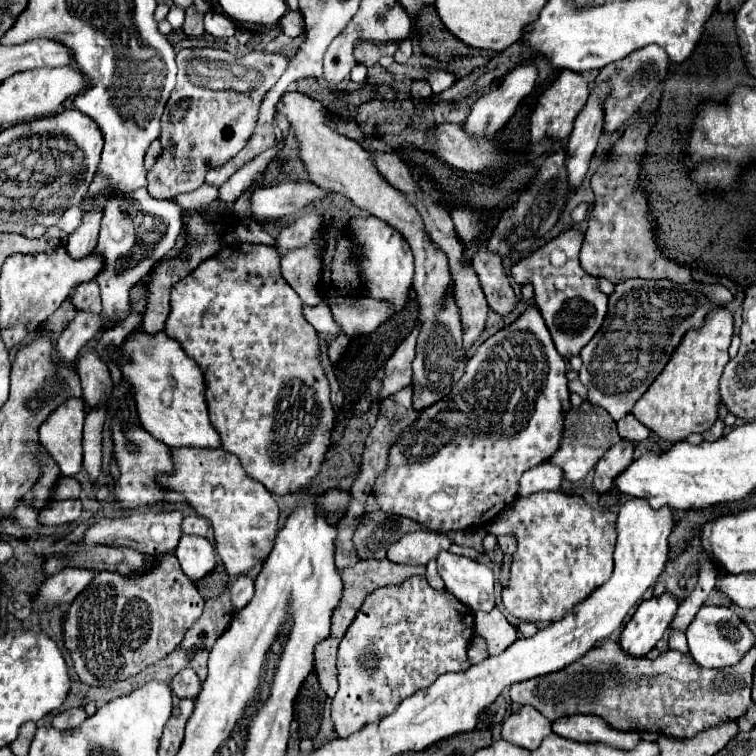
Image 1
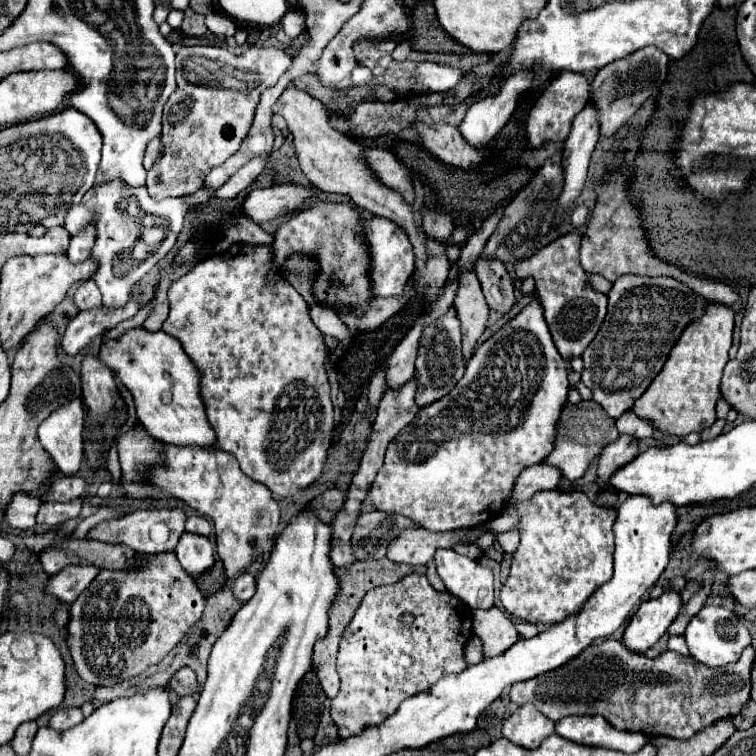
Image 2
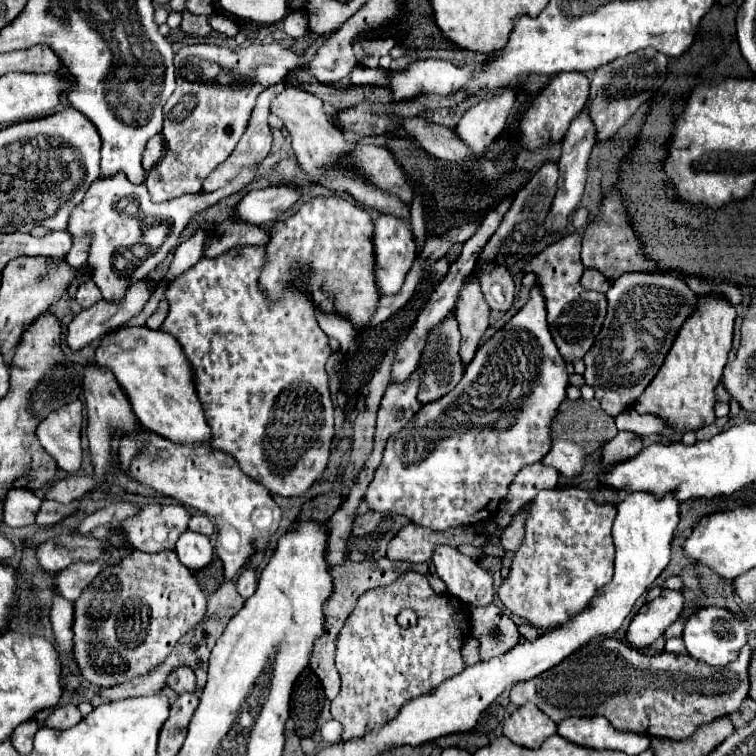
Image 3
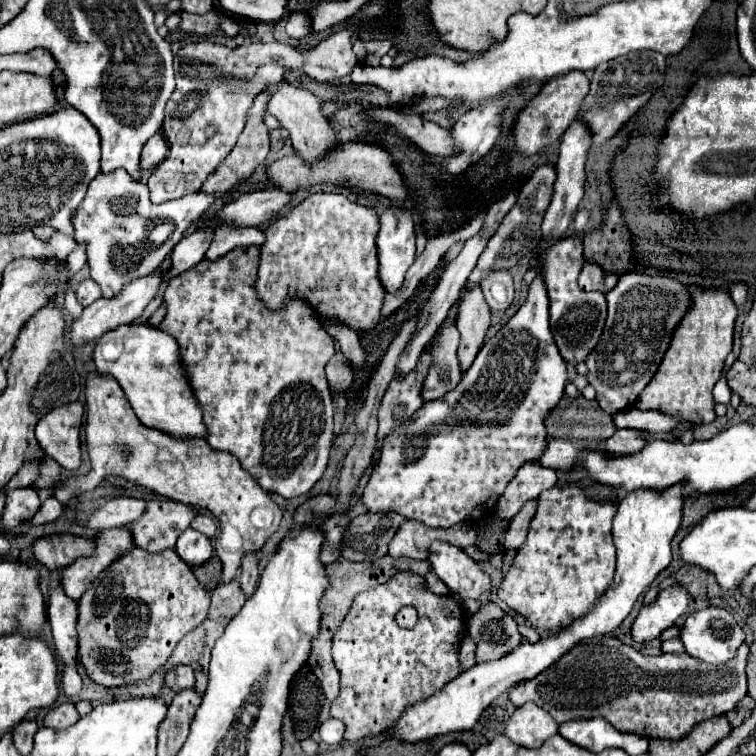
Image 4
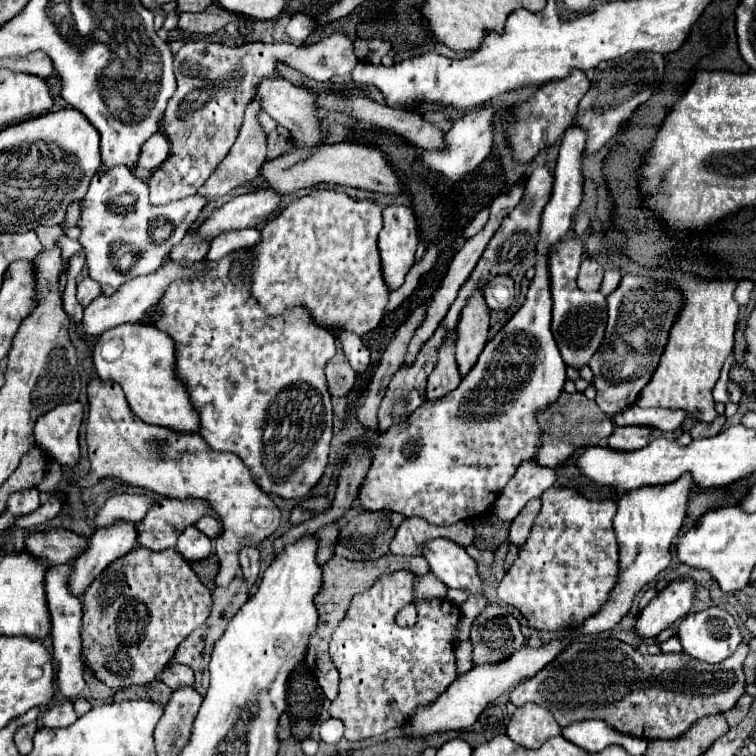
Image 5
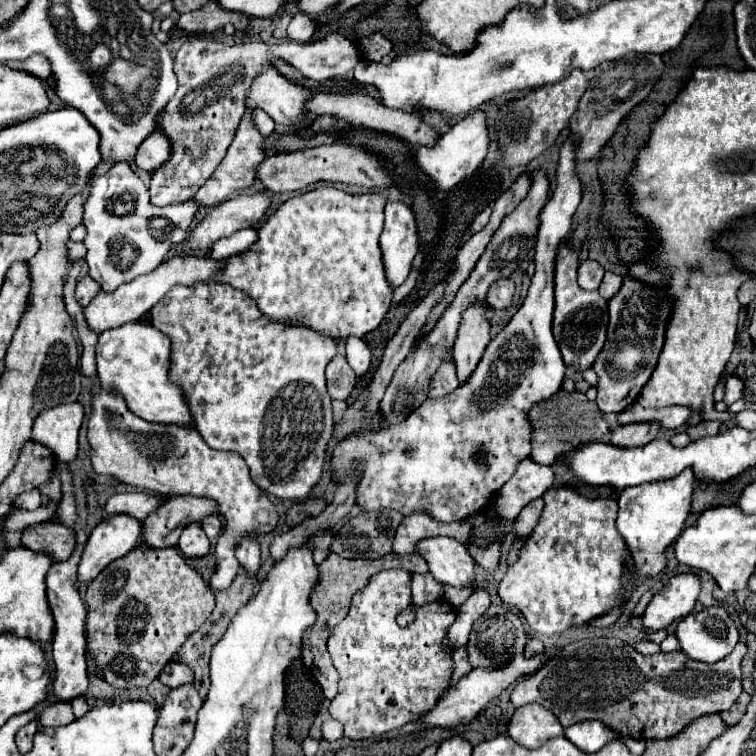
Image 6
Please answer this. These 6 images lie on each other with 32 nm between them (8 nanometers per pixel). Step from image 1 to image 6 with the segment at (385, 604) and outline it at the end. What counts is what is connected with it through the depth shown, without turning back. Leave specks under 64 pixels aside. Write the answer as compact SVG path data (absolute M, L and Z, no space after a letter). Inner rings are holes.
M384 570L376 574L370 584L356 596L352 596L348 616L336 626L328 640L328 652L340 674L338 696L330 704L330 716L340 720L344 736L350 740L364 740L386 734L408 722L414 722L422 712L428 712L452 678L452 654L444 650L448 628L456 620L456 608L446 600L436 600L424 606L416 606L414 624L400 628L396 624L398 612L412 604L410 590L412 574L406 570Z

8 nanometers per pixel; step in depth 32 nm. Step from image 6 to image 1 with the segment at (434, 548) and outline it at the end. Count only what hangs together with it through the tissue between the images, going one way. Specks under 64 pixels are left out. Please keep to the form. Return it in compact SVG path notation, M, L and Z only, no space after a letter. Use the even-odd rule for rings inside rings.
M440 552L438 572L446 584L446 590L474 612L490 612L496 606L494 574L488 566L480 566L476 560L464 556Z

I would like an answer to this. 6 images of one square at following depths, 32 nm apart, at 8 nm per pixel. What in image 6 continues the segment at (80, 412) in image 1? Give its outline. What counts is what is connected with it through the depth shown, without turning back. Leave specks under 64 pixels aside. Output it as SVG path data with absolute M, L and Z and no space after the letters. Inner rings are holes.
M80 402L60 404L36 418L32 440L50 448L58 462L72 462L78 456L78 430L82 426L84 408Z

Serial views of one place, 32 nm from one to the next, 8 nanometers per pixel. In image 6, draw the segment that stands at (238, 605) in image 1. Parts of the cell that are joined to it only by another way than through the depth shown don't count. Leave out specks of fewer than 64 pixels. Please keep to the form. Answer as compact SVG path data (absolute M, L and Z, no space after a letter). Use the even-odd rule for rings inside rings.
M248 540L248 542L242 542L238 548L236 548L236 558L240 560L242 568L256 576L258 570L260 570L260 546L256 540Z

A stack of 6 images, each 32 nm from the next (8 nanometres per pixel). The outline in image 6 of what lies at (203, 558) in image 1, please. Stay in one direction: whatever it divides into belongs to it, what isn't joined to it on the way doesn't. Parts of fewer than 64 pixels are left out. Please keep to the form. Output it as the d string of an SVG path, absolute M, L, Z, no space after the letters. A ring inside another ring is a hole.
M198 522L184 528L184 532L178 540L178 550L186 558L202 558L210 552L210 540L208 540L208 536L204 536L204 532L200 532Z

